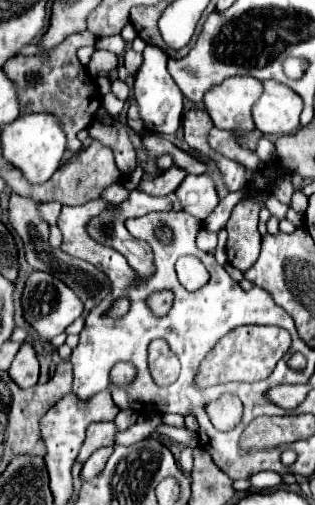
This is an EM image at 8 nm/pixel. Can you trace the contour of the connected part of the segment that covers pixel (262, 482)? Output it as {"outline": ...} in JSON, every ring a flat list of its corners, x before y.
{"outline":[[263,471,263,473,257,473,253,477,249,477,249,481,253,483,255,489,275,489,279,485,283,485,283,479,279,473,273,473,273,471]]}

